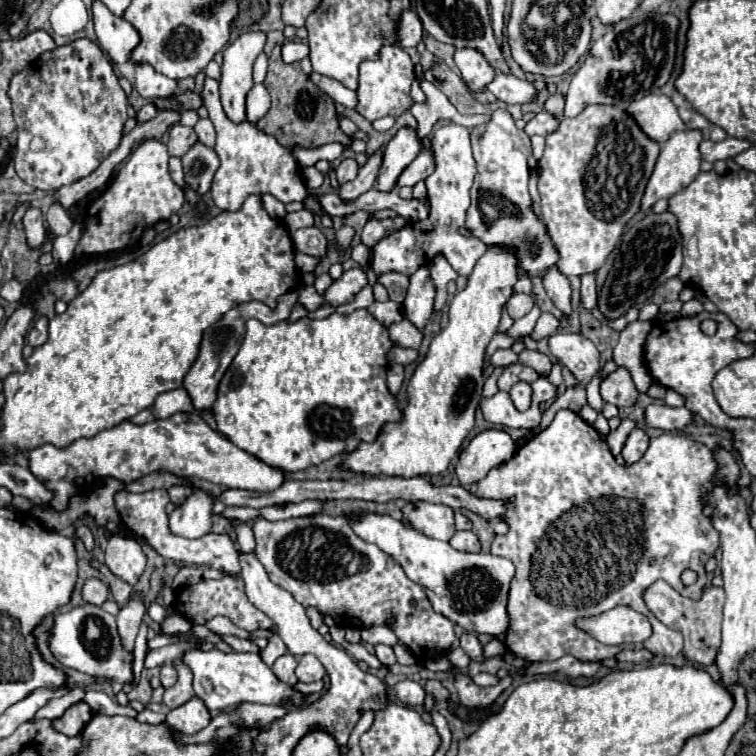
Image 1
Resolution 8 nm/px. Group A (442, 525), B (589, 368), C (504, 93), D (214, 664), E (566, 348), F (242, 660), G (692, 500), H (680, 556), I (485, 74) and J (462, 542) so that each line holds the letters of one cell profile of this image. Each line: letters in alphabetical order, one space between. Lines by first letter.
A
B E
C
D F
G H
I
J

